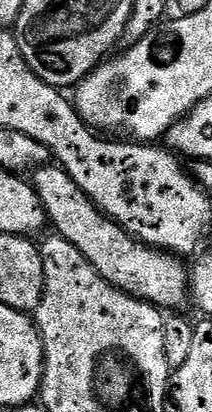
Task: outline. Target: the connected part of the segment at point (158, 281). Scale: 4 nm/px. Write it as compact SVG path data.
M47 163L33 170L32 184L46 212L47 222L52 229L54 225L53 232L75 245L104 280L163 311L181 310L178 308L188 301L188 269L182 266L181 256L163 253L135 241L111 217L98 210L57 164Z

